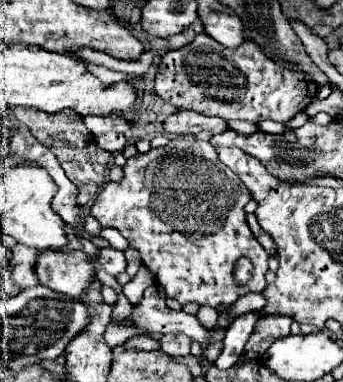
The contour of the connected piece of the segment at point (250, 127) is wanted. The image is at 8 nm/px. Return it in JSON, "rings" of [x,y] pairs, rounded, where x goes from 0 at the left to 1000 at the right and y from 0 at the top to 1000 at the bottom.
{"rings":[[[668,314],[662,317],[668,335],[694,343],[711,353],[729,353],[752,340],[758,340],[752,325],[741,325],[723,317],[703,314]]]}

